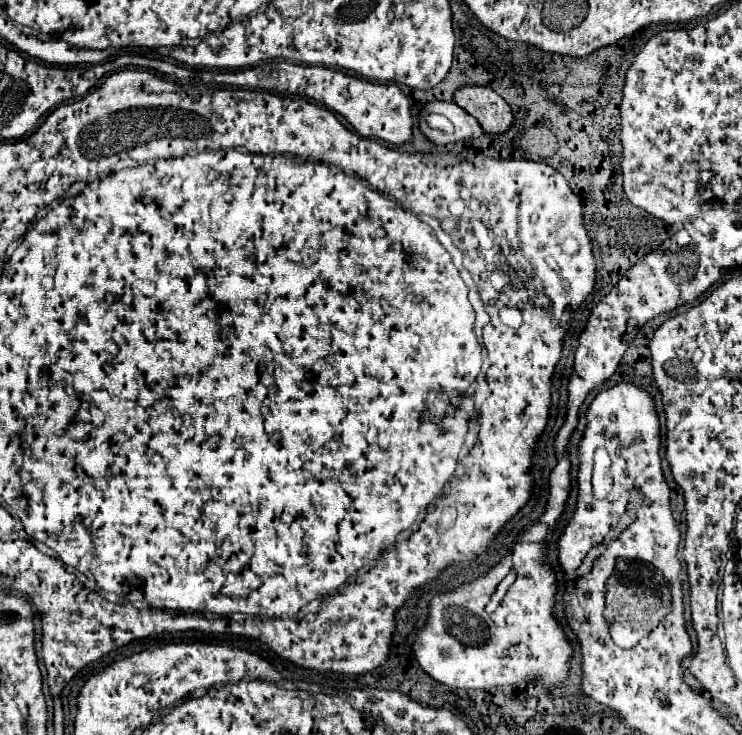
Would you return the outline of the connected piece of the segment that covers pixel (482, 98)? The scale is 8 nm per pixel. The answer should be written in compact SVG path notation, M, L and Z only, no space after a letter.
M462 85L454 93L454 103L474 115L486 133L504 133L512 125L510 105L490 87Z

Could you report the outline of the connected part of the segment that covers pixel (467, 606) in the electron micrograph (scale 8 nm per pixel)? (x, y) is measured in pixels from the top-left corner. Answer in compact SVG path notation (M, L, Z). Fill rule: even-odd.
M516 543L514 549L484 575L432 597L428 619L416 633L412 653L422 671L446 687L490 689L496 685L522 685L530 679L542 679L550 689L566 681L568 659L572 655L564 631L552 617L554 593L556 579L550 567L542 565L542 545ZM510 571L516 573L516 581L498 609L488 615L484 607Z

